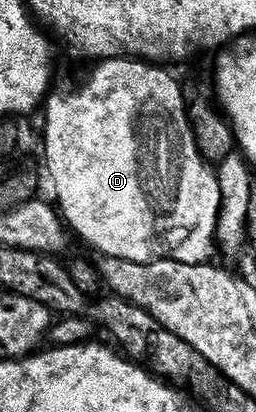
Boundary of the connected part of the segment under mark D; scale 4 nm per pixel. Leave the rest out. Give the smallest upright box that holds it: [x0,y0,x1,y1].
[44,58,220,265]

